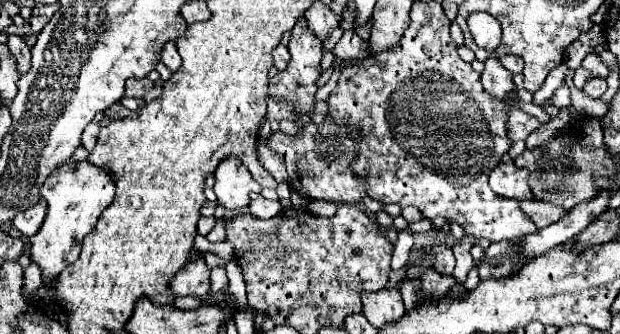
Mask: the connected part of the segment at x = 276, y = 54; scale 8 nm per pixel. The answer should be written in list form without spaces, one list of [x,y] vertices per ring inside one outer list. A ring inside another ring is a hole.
[[[277,45],[273,49],[273,59],[275,59],[275,67],[279,71],[283,71],[285,65],[289,65],[289,49],[287,49],[287,45]]]

